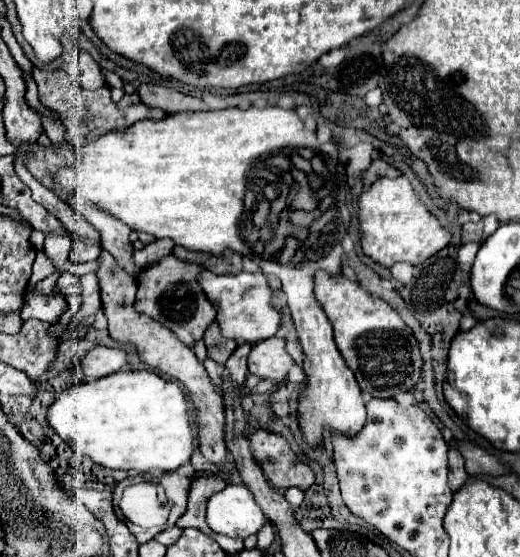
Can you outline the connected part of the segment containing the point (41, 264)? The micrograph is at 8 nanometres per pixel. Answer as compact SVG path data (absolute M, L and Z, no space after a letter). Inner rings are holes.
M37 251L37 259L35 259L35 263L32 265L32 274L28 281L28 287L29 282L35 284L55 272L56 268L53 265L53 261L43 251Z

